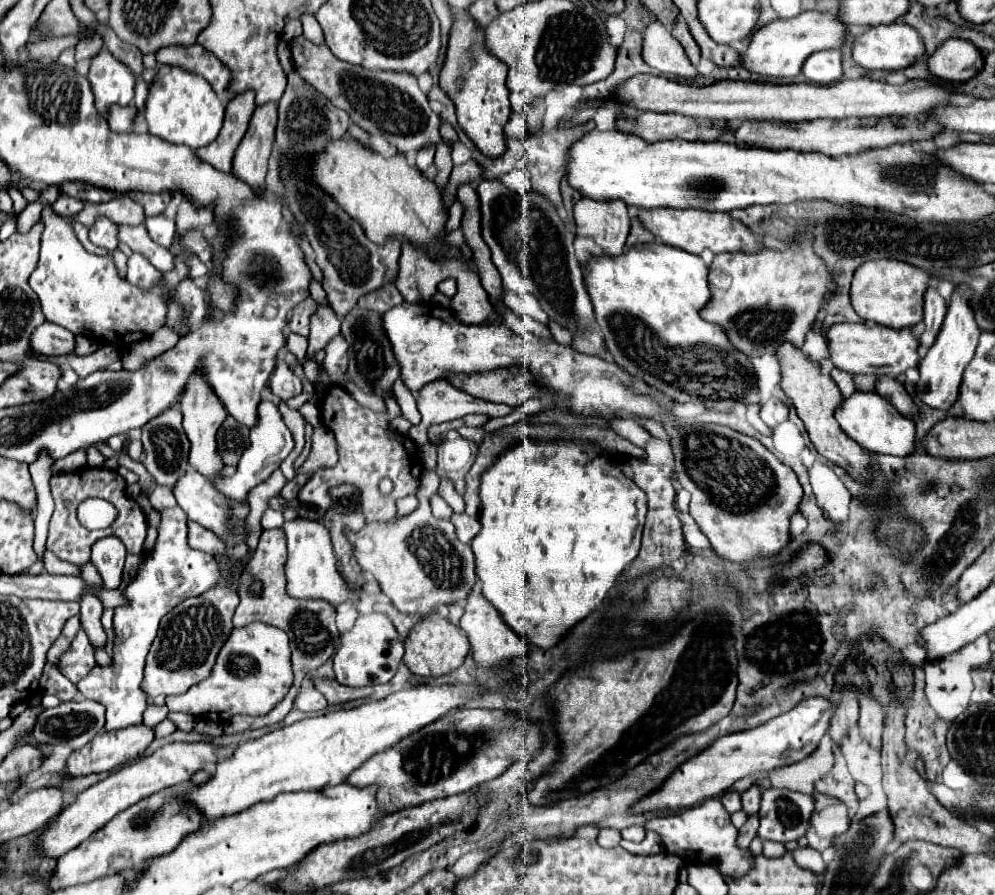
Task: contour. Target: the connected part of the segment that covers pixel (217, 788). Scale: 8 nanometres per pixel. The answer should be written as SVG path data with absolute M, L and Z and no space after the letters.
M419 685L413 689L403 689L397 691L381 701L369 701L357 709L341 709L335 713L319 715L319 717L309 717L303 721L297 721L293 725L275 729L271 733L265 733L259 739L249 739L235 747L235 751L221 759L217 763L215 773L211 775L209 781L195 785L193 789L185 791L179 795L179 799L187 801L187 805L199 809L203 817L207 819L217 819L225 815L235 815L241 813L243 809L249 809L251 805L257 805L259 801L273 801L279 793L297 793L297 791L317 791L325 787L333 787L343 783L351 771L355 771L365 759L371 755L385 751L399 743L403 737L419 731L427 723L437 721L445 713L457 709L467 701L467 697L475 697L481 691L481 687L437 687L437 685Z

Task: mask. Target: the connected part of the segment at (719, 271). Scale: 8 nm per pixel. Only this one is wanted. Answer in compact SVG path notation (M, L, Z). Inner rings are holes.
M803 235L799 243L785 251L763 249L755 255L721 253L709 267L711 299L701 309L701 317L723 327L731 345L749 359L765 351L775 355L779 345L803 345L803 339L815 323L819 301L833 291L831 275L825 263L813 253L811 237Z

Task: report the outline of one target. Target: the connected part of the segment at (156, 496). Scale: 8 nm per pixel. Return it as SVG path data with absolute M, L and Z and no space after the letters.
M155 487L155 491L149 495L149 501L151 501L151 505L153 505L157 511L169 509L169 507L175 507L175 505L177 505L171 487Z

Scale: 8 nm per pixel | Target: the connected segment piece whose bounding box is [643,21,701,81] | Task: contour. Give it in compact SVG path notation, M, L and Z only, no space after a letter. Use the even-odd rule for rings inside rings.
M653 21L643 33L643 59L647 65L667 75L685 77L689 81L701 75L697 67L691 65L687 53L683 53L679 41L659 21Z

